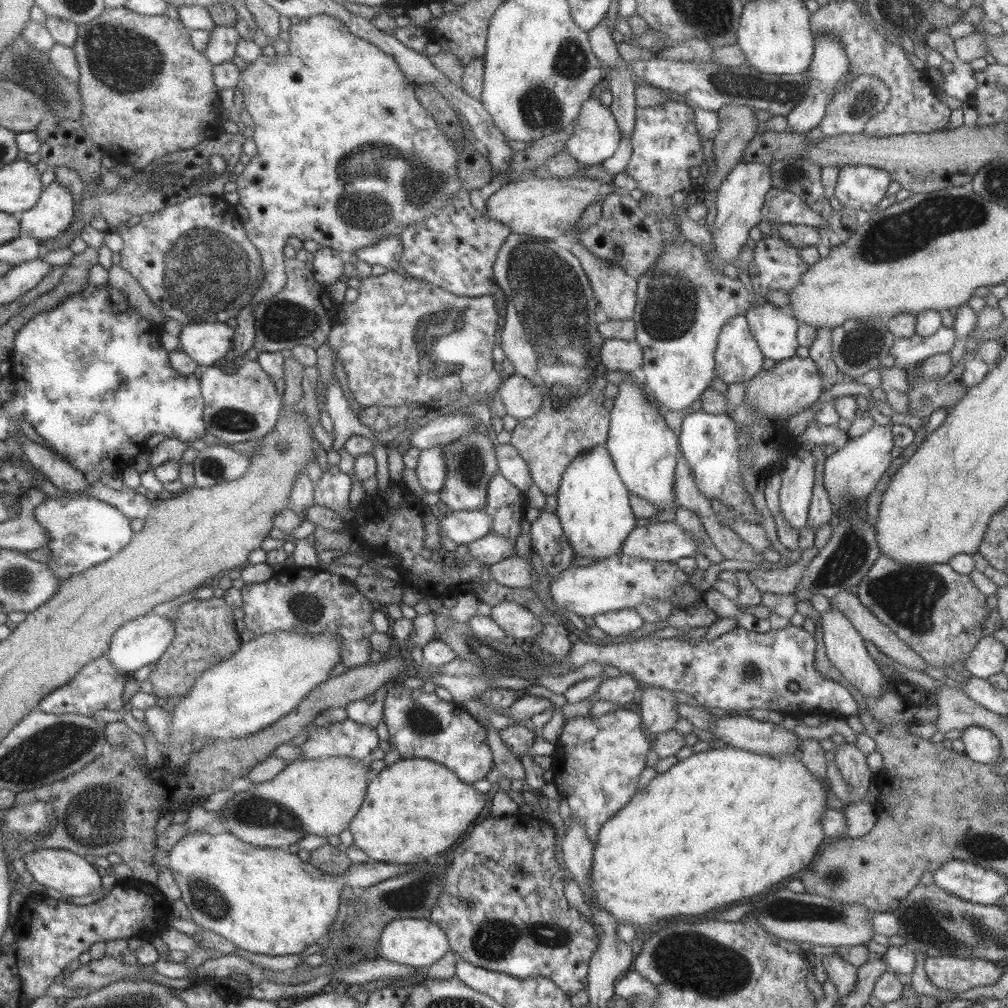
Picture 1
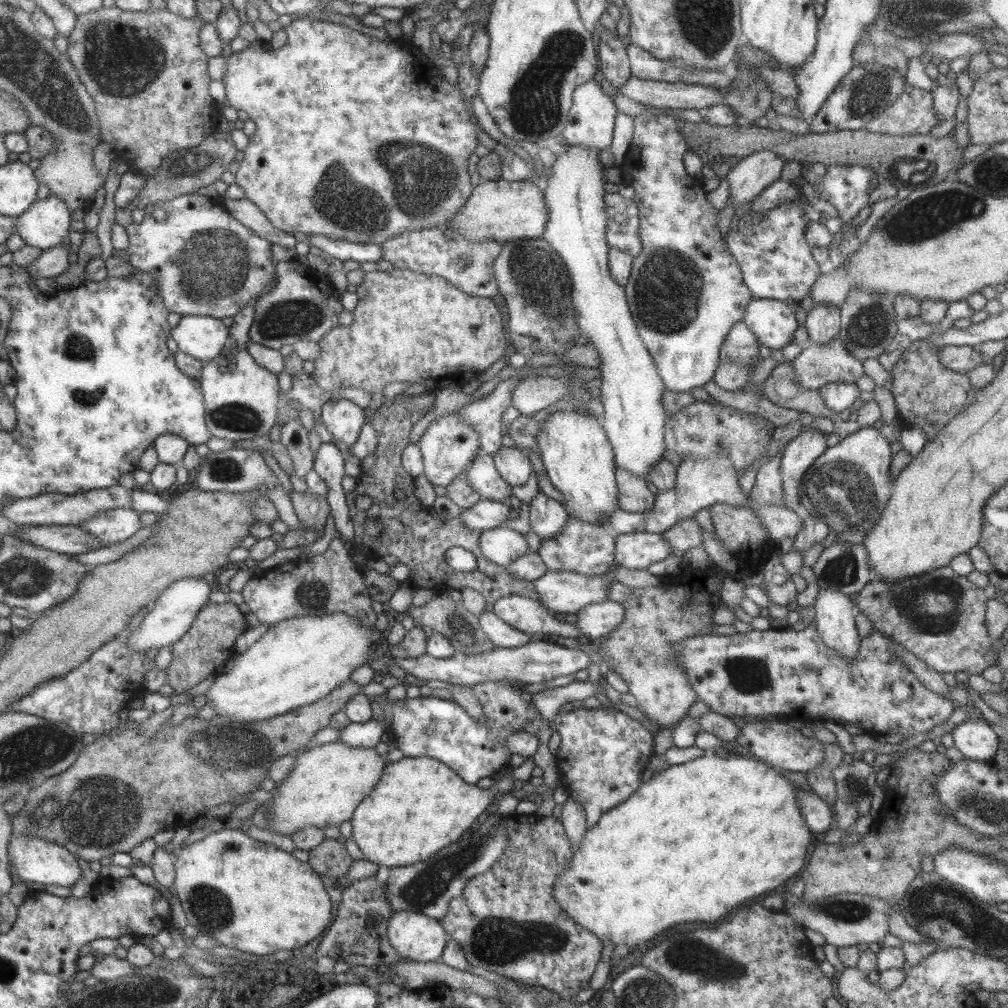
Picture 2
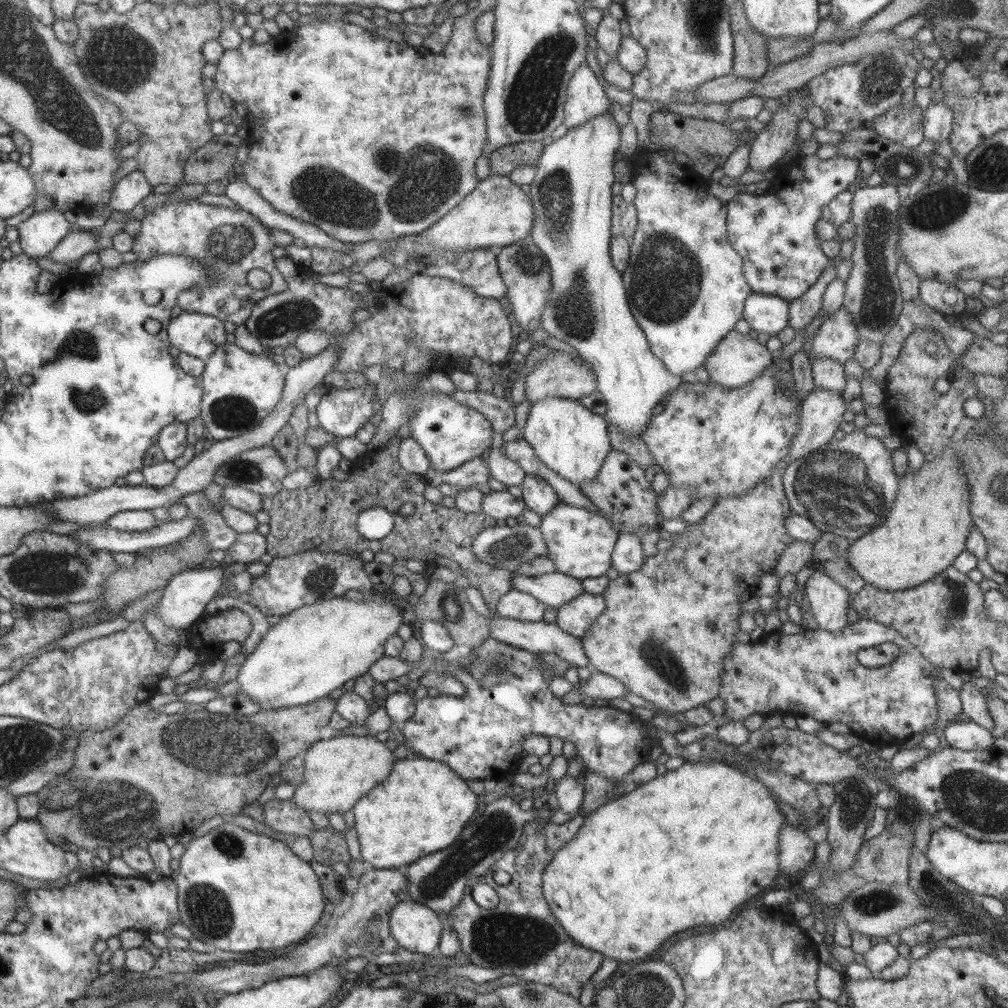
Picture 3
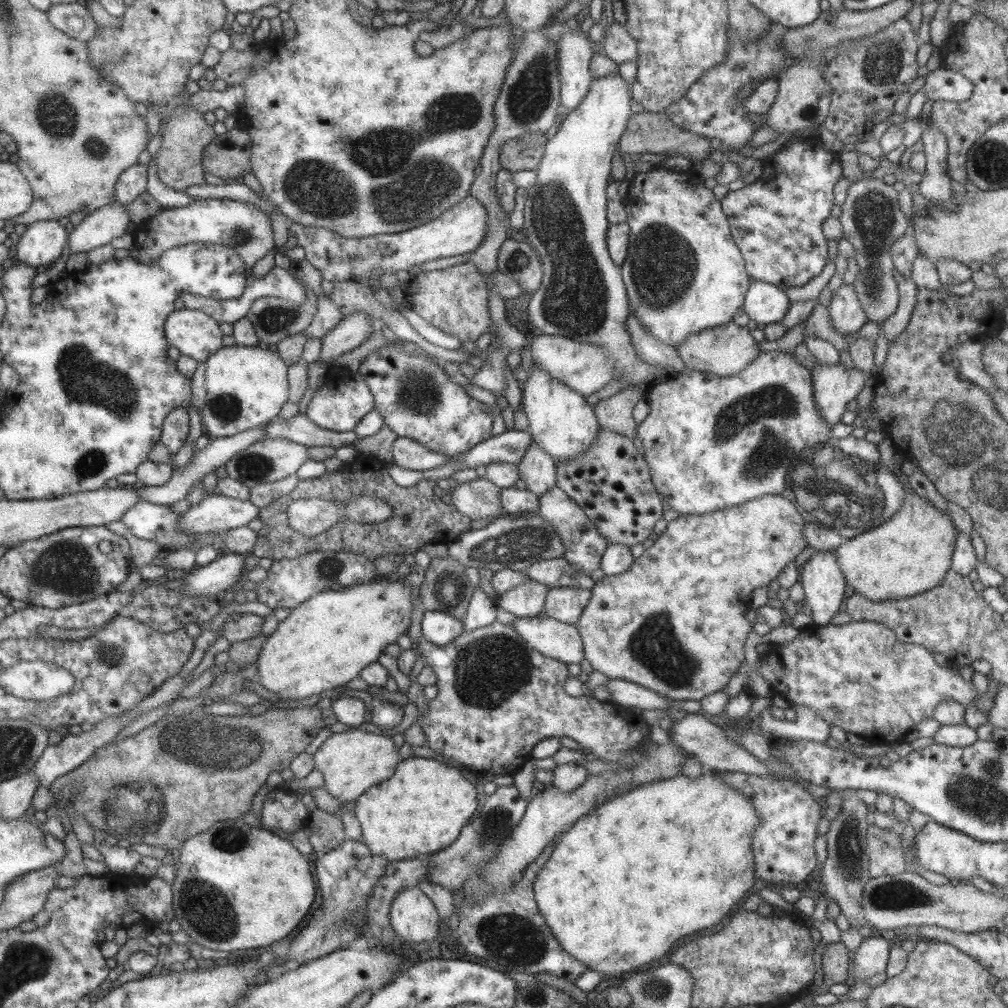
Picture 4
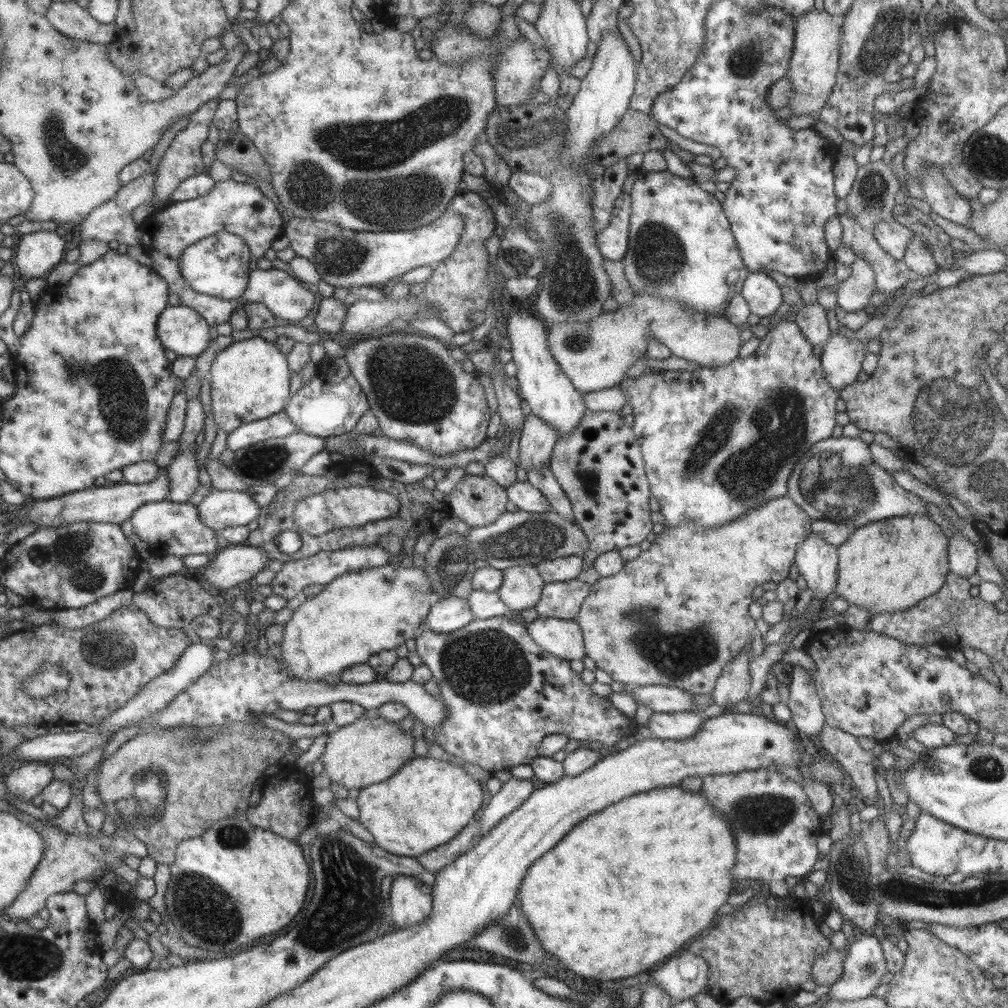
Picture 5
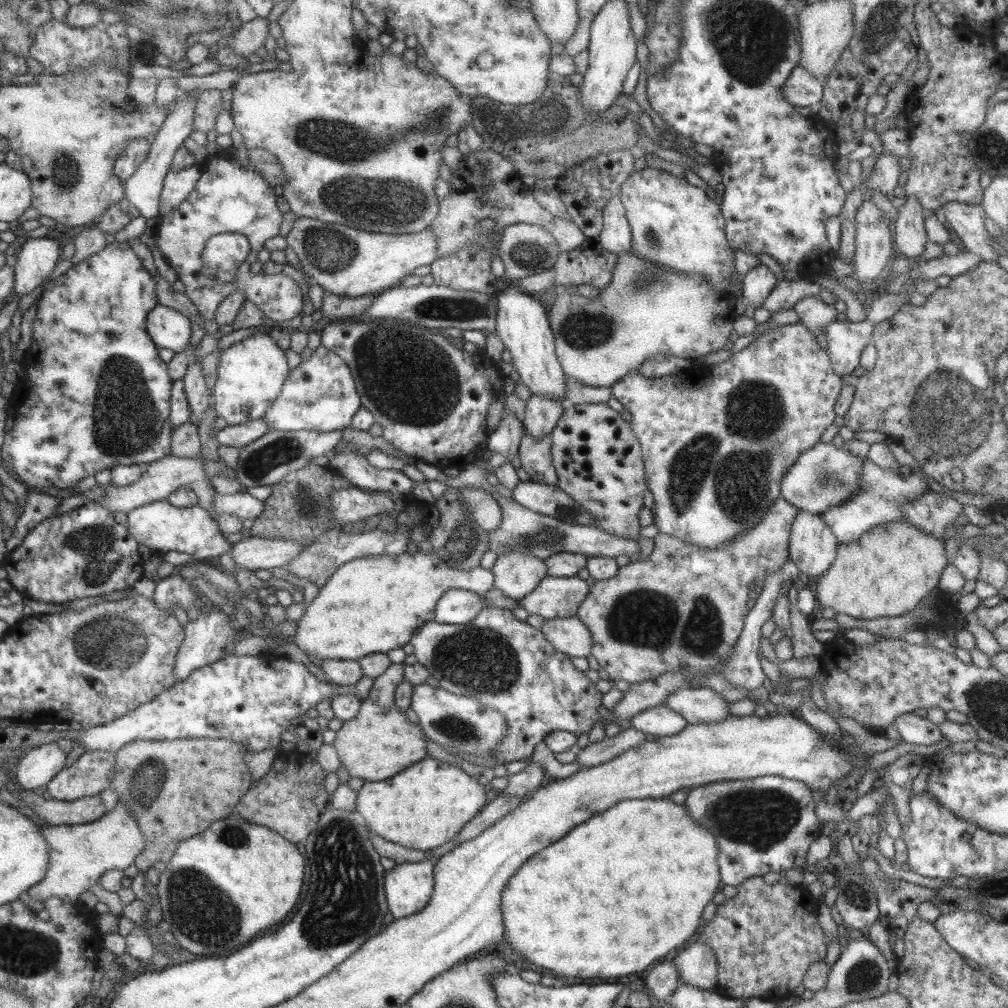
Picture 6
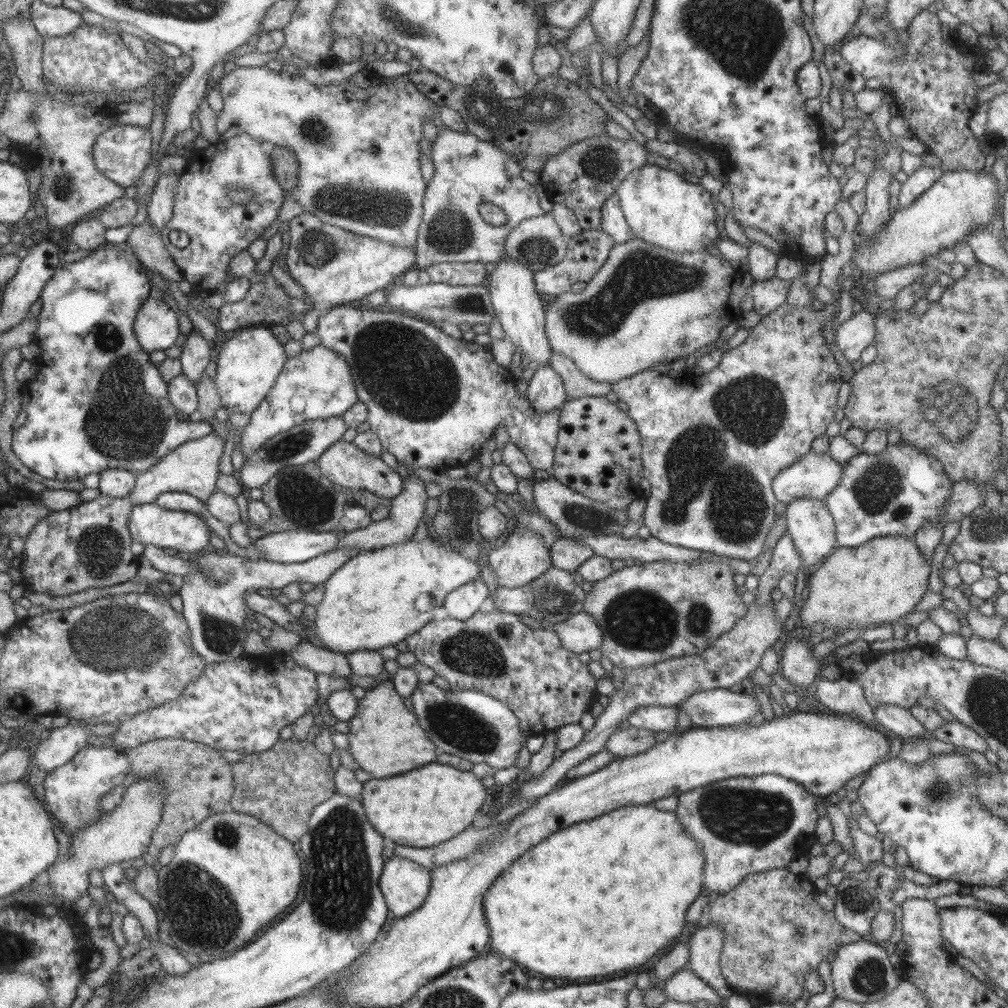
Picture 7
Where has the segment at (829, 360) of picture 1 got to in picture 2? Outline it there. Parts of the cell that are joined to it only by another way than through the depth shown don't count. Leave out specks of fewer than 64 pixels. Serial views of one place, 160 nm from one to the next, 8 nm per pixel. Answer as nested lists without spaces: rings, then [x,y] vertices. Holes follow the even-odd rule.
[[[819,303],[807,312],[804,326],[808,344],[827,344],[840,330],[840,310],[835,305]]]

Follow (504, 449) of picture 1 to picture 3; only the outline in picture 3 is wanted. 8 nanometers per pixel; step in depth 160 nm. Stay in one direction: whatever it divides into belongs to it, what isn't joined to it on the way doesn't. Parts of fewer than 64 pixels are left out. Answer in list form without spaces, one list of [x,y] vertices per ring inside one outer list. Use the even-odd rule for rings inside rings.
[[[492,432],[486,467],[493,480],[507,486],[517,486],[525,476],[524,470],[518,465],[504,457],[500,446],[504,443],[502,434]]]

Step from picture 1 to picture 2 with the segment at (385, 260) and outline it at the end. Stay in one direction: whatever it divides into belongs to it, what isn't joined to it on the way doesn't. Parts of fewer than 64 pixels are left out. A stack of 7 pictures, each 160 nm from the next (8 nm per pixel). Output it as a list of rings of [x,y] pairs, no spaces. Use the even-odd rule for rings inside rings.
[[[307,233],[309,246],[318,248],[330,258],[338,260],[355,260],[355,262],[377,262],[380,260],[380,245],[373,243],[347,242],[332,239],[319,233]]]

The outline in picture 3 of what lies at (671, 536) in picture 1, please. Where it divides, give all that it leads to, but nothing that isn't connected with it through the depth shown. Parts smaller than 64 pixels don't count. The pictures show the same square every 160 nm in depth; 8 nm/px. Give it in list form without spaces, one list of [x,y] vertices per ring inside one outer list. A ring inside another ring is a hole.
[[[618,534],[611,554],[611,567],[617,573],[624,574],[639,570],[645,558],[647,557],[643,555],[639,537],[631,534]]]

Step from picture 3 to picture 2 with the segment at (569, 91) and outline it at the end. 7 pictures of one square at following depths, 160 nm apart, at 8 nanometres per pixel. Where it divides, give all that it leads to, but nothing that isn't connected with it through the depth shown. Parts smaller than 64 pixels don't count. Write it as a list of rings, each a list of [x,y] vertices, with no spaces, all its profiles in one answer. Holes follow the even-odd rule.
[[[595,80],[583,82],[583,84],[577,86],[576,90],[573,90],[567,123],[559,137],[565,140],[568,147],[595,147],[599,151],[603,148],[605,149],[610,146],[611,140],[613,140],[614,120],[617,113],[618,111],[611,98],[603,94],[603,90],[601,90],[598,82],[595,82]]]

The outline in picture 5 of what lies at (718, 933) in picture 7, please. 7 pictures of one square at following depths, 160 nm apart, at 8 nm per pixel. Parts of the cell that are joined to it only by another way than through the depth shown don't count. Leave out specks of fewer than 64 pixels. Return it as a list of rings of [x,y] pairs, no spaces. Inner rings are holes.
[[[683,951],[677,958],[671,958],[649,974],[668,995],[671,1003],[700,997],[706,990],[710,970],[707,961],[689,951]]]

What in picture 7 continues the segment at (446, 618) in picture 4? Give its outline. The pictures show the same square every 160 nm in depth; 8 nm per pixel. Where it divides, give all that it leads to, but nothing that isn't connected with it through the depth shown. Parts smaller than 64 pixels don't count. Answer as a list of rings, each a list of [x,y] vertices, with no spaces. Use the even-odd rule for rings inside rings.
[[[475,578],[447,594],[442,607],[447,612],[447,618],[465,620],[479,611],[479,606],[486,597],[488,592],[485,584],[480,578]]]

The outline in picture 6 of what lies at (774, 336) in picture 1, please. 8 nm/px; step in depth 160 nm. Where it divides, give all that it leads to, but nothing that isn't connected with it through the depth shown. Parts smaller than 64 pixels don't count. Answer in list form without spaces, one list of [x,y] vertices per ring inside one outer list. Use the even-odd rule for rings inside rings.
[[[757,263],[753,268],[742,274],[741,290],[745,297],[755,308],[762,306],[763,299],[775,286],[777,278],[765,265]]]

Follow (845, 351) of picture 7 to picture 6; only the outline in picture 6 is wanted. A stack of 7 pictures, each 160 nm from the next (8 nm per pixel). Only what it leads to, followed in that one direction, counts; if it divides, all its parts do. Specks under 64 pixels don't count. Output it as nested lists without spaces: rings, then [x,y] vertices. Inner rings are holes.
[[[867,319],[859,322],[833,321],[824,326],[827,352],[833,372],[844,377],[860,364],[860,356],[872,337],[874,324]]]

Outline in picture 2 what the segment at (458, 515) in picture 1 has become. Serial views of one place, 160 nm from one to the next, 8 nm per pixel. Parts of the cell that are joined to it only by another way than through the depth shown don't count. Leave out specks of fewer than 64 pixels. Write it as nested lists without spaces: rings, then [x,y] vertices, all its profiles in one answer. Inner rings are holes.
[[[480,499],[459,514],[462,523],[471,530],[484,531],[503,525],[508,519],[510,505],[503,501]]]

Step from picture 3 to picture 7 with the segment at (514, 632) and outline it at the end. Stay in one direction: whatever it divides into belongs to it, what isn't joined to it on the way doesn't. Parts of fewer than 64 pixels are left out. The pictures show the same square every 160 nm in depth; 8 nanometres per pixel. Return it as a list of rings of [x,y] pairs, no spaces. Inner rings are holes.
[[[577,612],[570,618],[555,623],[552,629],[559,637],[561,646],[576,655],[596,648],[599,649],[602,643],[601,629],[585,612]]]

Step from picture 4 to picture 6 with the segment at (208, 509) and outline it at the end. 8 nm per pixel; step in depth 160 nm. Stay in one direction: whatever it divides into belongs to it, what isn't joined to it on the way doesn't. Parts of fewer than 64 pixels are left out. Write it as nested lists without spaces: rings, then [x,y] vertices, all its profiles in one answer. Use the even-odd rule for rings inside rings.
[[[246,491],[244,493],[234,493],[233,495],[219,495],[215,493],[213,506],[214,513],[217,516],[221,513],[227,513],[235,515],[241,520],[246,518],[251,520],[263,512],[264,501],[253,498]]]

